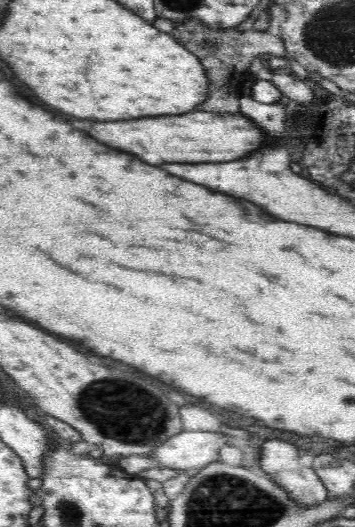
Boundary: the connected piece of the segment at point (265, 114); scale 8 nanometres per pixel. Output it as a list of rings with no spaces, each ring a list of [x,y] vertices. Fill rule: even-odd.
[[[248,78],[241,88],[241,94],[239,94],[239,102],[241,112],[245,116],[249,116],[251,120],[255,120],[269,136],[275,136],[275,138],[281,138],[285,134],[285,109],[288,105],[288,101],[285,98],[281,98],[279,102],[262,103],[251,97],[250,86],[252,78]]]

